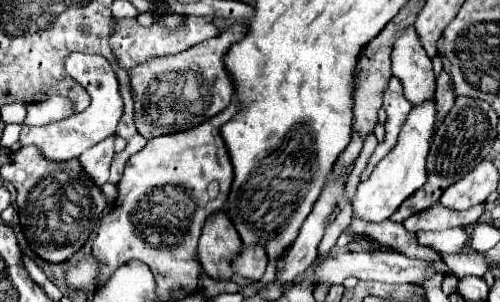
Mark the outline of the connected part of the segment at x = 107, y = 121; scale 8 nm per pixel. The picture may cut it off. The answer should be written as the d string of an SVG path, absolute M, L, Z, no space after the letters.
M71 54L65 62L65 70L73 80L83 84L87 92L91 92L91 104L81 114L73 114L71 118L51 122L45 126L23 126L19 144L33 144L41 150L43 158L49 158L51 162L65 162L71 158L79 158L87 148L95 146L97 142L109 138L115 134L115 126L123 114L123 100L119 96L117 78L113 74L111 64L105 58L89 56L89 54Z

